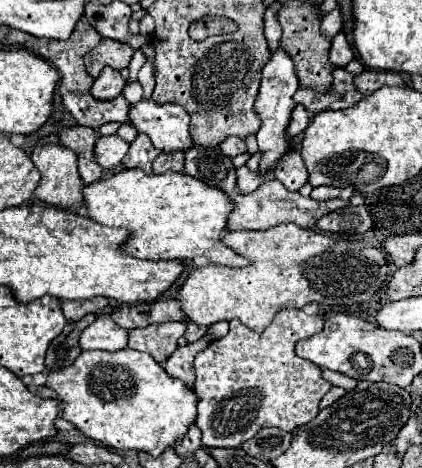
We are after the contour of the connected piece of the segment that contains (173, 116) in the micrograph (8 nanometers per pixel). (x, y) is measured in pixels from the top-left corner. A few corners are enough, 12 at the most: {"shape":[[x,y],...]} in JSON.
{"shape":[[142,99],[130,123],[160,151],[194,145],[190,115],[176,103]]}

